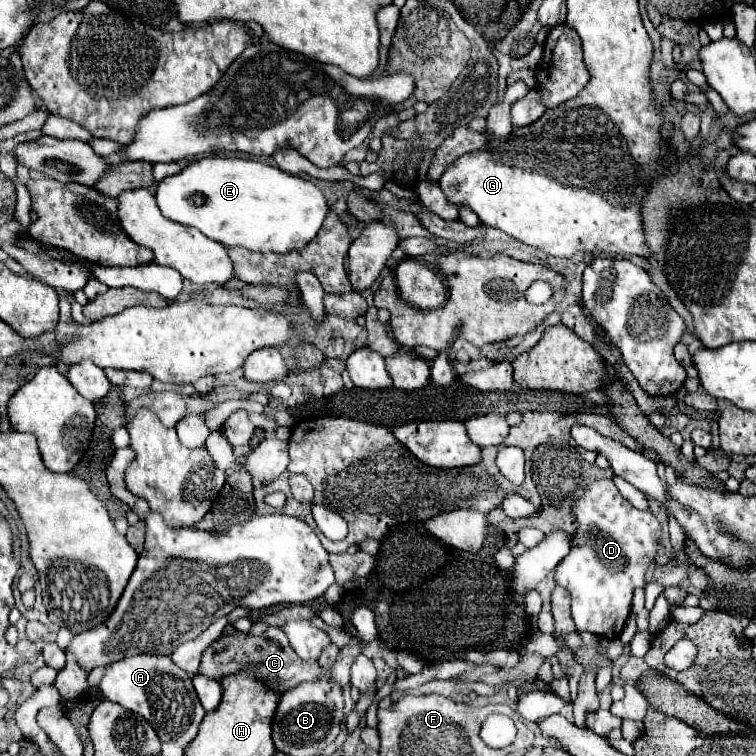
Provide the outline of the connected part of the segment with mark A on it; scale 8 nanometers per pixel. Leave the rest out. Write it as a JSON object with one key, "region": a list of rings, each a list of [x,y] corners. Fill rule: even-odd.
{"region":[[[132,655],[106,665],[98,689],[104,699],[140,713],[154,727],[160,741],[188,745],[206,715],[192,687],[192,677],[164,655]]]}

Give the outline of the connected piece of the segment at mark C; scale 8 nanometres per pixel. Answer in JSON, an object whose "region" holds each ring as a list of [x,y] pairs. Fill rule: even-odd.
{"region":[[[270,627],[262,635],[222,635],[216,639],[204,653],[202,663],[198,667],[198,675],[212,677],[214,681],[222,681],[228,675],[236,675],[242,669],[250,669],[258,681],[262,681],[268,689],[282,695],[288,689],[294,689],[300,683],[316,681],[322,677],[322,667],[318,661],[302,661],[296,657],[294,649],[288,645],[288,639],[280,627]]]}

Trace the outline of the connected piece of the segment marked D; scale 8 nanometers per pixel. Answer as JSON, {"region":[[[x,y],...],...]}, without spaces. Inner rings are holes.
{"region":[[[608,479],[594,481],[574,503],[578,529],[570,553],[556,567],[556,583],[572,595],[576,631],[616,639],[630,615],[632,591],[644,587],[644,575],[660,547],[660,523],[648,511],[632,507]]]}

